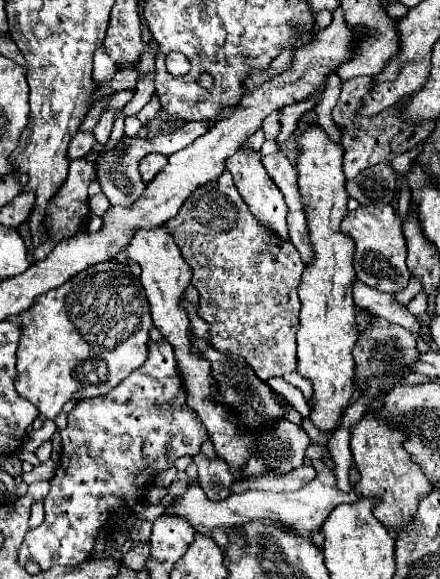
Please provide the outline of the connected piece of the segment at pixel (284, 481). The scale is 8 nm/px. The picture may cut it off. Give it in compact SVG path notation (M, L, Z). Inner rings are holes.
M303 464L301 467L281 475L262 476L236 482L230 490L232 494L239 494L252 489L273 492L295 491L311 482L316 475L313 466Z

